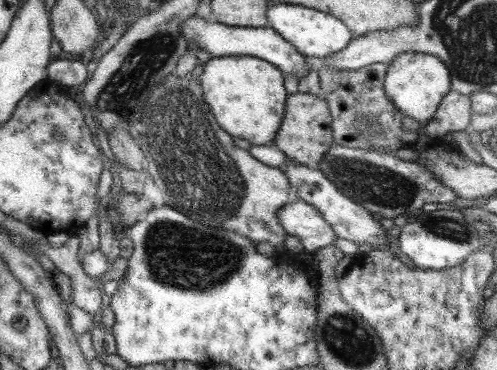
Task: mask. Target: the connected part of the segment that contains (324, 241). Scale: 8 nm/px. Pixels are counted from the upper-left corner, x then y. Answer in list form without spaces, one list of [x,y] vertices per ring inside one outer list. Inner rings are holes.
[[[291,199],[281,210],[277,212],[278,220],[282,228],[290,236],[296,236],[302,244],[304,253],[313,254],[318,248],[332,245],[337,239],[333,228],[319,215],[319,212],[304,201]]]

